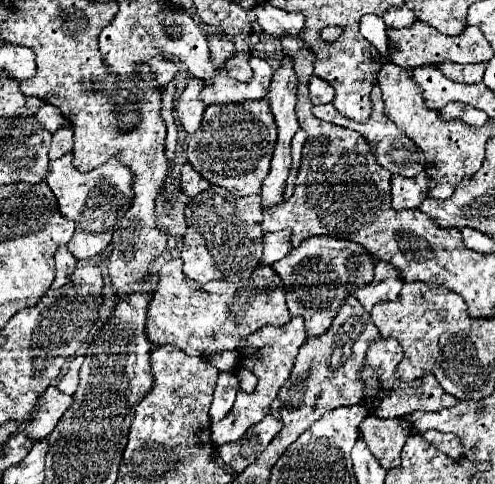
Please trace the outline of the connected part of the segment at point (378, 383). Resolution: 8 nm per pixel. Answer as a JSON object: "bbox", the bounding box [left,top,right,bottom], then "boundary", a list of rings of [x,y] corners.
{"bbox":[360,338,458,418],"boundary":[[[380,338],[380,340],[370,344],[370,348],[366,352],[366,358],[364,358],[364,368],[360,370],[360,380],[364,382],[364,398],[362,398],[362,402],[368,408],[370,416],[400,418],[400,416],[410,414],[414,410],[430,410],[430,412],[434,412],[434,410],[452,408],[452,406],[458,404],[458,398],[454,398],[452,394],[444,392],[444,388],[440,388],[440,384],[432,376],[432,372],[424,372],[422,384],[418,388],[414,384],[404,384],[396,376],[396,368],[398,368],[402,358],[404,358],[404,350],[392,338]]]}

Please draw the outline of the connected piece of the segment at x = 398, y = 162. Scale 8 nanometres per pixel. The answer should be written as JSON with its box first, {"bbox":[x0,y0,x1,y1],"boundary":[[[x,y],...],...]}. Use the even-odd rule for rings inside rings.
{"bbox":[312,84,424,176],"boundary":[[[378,84],[372,88],[370,92],[370,98],[372,98],[372,112],[370,112],[370,118],[364,120],[364,122],[354,122],[354,120],[348,120],[346,116],[342,116],[334,104],[324,104],[324,106],[314,106],[312,108],[312,114],[320,120],[326,120],[330,124],[338,124],[338,126],[344,126],[344,128],[350,128],[350,130],[356,130],[360,136],[364,136],[370,144],[370,152],[374,154],[376,158],[376,164],[380,164],[382,168],[390,170],[394,176],[416,176],[420,172],[424,172],[424,154],[420,152],[420,148],[408,138],[404,136],[404,132],[400,132],[400,128],[396,128],[396,124],[392,124],[388,120],[388,116],[382,112],[382,96],[380,96],[380,88]]]}

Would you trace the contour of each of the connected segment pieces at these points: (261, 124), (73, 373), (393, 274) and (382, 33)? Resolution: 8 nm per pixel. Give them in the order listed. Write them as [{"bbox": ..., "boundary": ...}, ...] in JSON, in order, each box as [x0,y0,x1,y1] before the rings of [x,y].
[{"bbox":[188,100,276,196],"boundary":[[[268,100],[244,104],[208,106],[198,132],[188,142],[188,164],[202,174],[210,184],[222,186],[236,196],[260,194],[262,182],[268,176],[272,152],[276,144],[276,124]]]},{"bbox":[56,356,84,396],"boundary":[[[76,356],[76,358],[70,362],[70,368],[68,368],[66,376],[56,384],[56,388],[58,388],[60,392],[70,394],[70,396],[76,392],[76,388],[78,388],[78,370],[80,370],[82,362],[84,362],[84,356]]]},{"bbox":[356,260,404,312],"boundary":[[[378,260],[374,280],[368,286],[356,290],[356,298],[370,312],[378,302],[396,300],[396,296],[402,290],[402,284],[404,284],[404,278],[400,276],[400,272],[394,270],[390,264],[386,264],[384,260]]]},{"bbox":[360,16,388,62],"boundary":[[[364,16],[360,22],[362,36],[380,52],[382,60],[388,62],[388,38],[386,38],[386,24],[380,16]]]}]

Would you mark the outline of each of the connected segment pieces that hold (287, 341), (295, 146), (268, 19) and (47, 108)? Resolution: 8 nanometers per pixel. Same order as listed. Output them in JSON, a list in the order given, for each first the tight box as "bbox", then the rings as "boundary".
[{"bbox":[210,318,306,446],"boundary":[[[292,318],[286,326],[282,328],[272,328],[272,326],[264,326],[262,330],[254,332],[250,338],[248,338],[248,346],[242,348],[242,356],[240,356],[240,366],[244,368],[250,368],[256,378],[258,378],[258,386],[252,394],[246,394],[246,392],[238,392],[236,396],[236,402],[230,410],[230,414],[212,424],[210,428],[210,436],[212,436],[212,442],[216,446],[222,446],[222,444],[228,444],[228,442],[234,442],[234,440],[240,440],[240,436],[254,424],[258,424],[264,416],[268,416],[270,412],[270,404],[272,400],[278,396],[278,390],[282,388],[282,384],[288,380],[290,372],[292,372],[292,366],[294,366],[294,360],[298,356],[298,348],[300,344],[304,344],[304,338],[306,338],[306,330],[304,330],[304,320],[302,318]]]},{"bbox":[288,130,306,194],"boundary":[[[298,130],[292,138],[292,170],[290,170],[290,180],[288,180],[288,194],[294,192],[294,184],[296,184],[296,174],[300,168],[300,156],[302,156],[302,148],[306,142],[306,132]]]},{"bbox":[256,4,304,38],"boundary":[[[258,4],[256,8],[258,22],[264,28],[264,32],[282,38],[282,36],[296,36],[302,26],[304,26],[304,16],[300,12],[286,12],[286,10],[276,10],[274,6]]]},{"bbox":[24,104,64,132],"boundary":[[[44,104],[36,116],[30,116],[30,118],[24,118],[24,130],[26,132],[32,132],[36,128],[48,128],[50,132],[56,132],[58,128],[64,126],[64,118],[60,114],[60,110],[52,104]]]}]

